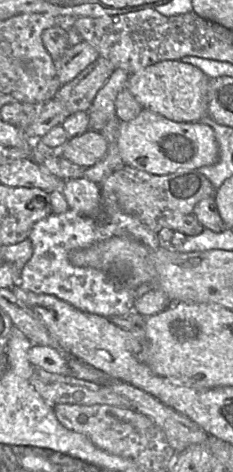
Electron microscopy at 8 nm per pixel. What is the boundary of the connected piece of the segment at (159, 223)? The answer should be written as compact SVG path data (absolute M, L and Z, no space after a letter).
M127 165L114 171L100 186L103 191L114 194L125 213L136 217L155 233L169 228L186 236L196 236L203 231L204 227L194 214L194 207L216 191L209 179L198 170L185 169L166 175L153 175Z

